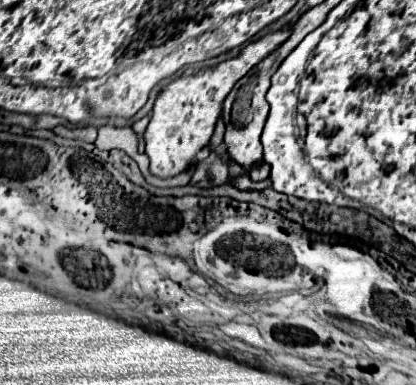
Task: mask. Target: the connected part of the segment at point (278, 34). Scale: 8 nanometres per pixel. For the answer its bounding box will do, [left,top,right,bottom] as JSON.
[143,24,291,178]

